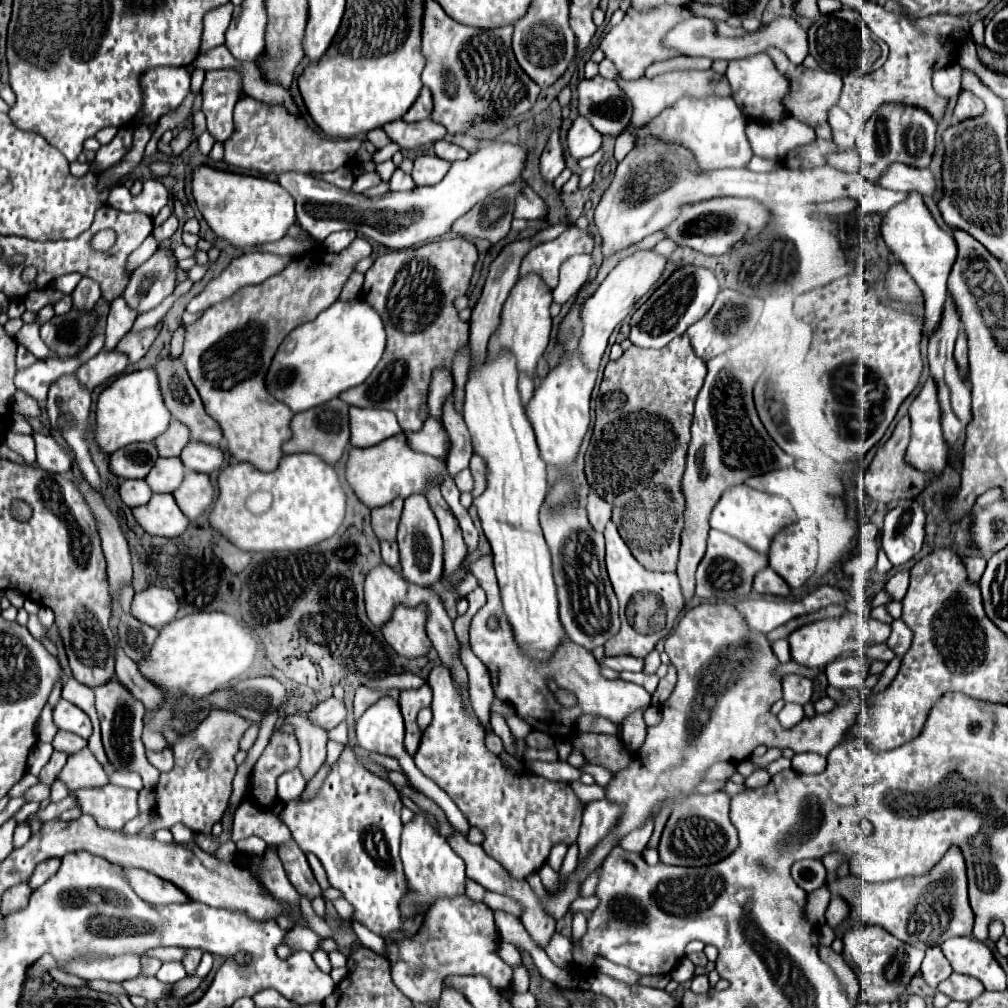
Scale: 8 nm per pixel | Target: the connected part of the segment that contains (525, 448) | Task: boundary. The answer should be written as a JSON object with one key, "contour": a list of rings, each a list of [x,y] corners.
{"contour":[[[500,358],[500,362],[492,362],[492,366],[484,362],[484,366],[480,366],[476,374],[470,374],[466,382],[464,422],[470,430],[474,452],[486,460],[486,468],[488,468],[488,488],[480,498],[474,500],[474,506],[478,508],[482,530],[494,552],[494,568],[500,584],[504,614],[508,618],[514,640],[520,646],[522,654],[526,654],[536,662],[546,662],[556,654],[560,644],[566,640],[566,632],[558,616],[558,596],[556,596],[556,582],[552,572],[552,554],[544,540],[540,520],[538,520],[540,506],[548,494],[546,462],[540,458],[540,452],[536,450],[536,436],[532,434],[532,426],[528,426],[526,410],[520,402],[516,382],[518,382],[518,374],[516,374],[516,362],[512,362],[512,358]]]}

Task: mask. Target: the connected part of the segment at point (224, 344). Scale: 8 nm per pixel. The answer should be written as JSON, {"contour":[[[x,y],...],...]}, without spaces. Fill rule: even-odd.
{"contour":[[[356,238],[346,250],[342,252],[326,252],[324,248],[314,248],[306,252],[304,256],[294,258],[286,264],[286,268],[268,280],[264,280],[258,286],[246,286],[236,294],[236,298],[230,298],[228,302],[220,302],[212,308],[208,308],[194,324],[184,326],[184,354],[182,360],[186,364],[186,370],[198,388],[206,412],[222,426],[224,438],[228,440],[228,448],[232,456],[238,462],[250,462],[258,470],[272,472],[280,464],[280,458],[284,456],[282,444],[292,438],[290,422],[294,418],[294,412],[288,410],[284,402],[278,402],[272,398],[272,394],[266,388],[266,374],[268,366],[282,344],[282,340],[300,324],[314,320],[320,312],[324,312],[328,306],[332,306],[346,280],[354,272],[356,264],[362,258],[368,258],[372,254],[372,246],[366,238]]]}

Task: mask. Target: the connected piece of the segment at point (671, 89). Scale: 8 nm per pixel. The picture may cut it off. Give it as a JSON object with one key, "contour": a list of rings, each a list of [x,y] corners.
{"contour":[[[686,70],[686,72],[668,72],[668,74],[662,74],[662,76],[656,76],[656,78],[638,78],[638,80],[624,80],[624,78],[618,78],[616,80],[620,90],[624,90],[624,94],[632,100],[632,106],[634,106],[634,114],[632,114],[632,126],[640,126],[640,122],[648,122],[648,118],[654,118],[656,114],[660,114],[660,110],[668,108],[672,102],[676,102],[680,96],[684,94],[730,94],[730,86],[728,86],[728,80],[712,70],[704,70],[704,72],[698,72],[698,70]]]}

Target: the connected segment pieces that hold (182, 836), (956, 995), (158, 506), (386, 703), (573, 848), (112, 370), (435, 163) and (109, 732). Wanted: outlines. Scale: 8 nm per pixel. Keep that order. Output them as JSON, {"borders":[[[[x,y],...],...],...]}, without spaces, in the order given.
{"borders":[[[[176,824],[170,832],[174,834],[174,840],[176,840],[178,844],[190,844],[190,842],[196,842],[192,830],[188,830],[188,828],[182,826],[182,824]]],[[[950,974],[950,978],[940,982],[938,990],[942,994],[950,996],[952,1000],[972,1002],[984,992],[984,986],[980,986],[980,982],[976,982],[976,978],[968,978],[964,974]]],[[[154,494],[152,500],[132,510],[138,524],[154,536],[176,538],[184,534],[190,520],[184,516],[172,494]]],[[[382,698],[382,700],[378,700],[376,704],[372,704],[372,706],[358,718],[358,722],[356,722],[356,736],[358,736],[358,746],[360,746],[360,748],[364,748],[364,750],[368,750],[368,752],[376,752],[376,754],[384,754],[384,756],[396,758],[396,760],[400,762],[404,774],[412,780],[412,784],[414,784],[420,792],[424,792],[426,796],[430,796],[430,798],[446,812],[450,824],[452,824],[464,838],[468,836],[470,824],[466,822],[466,818],[462,816],[462,812],[458,810],[458,806],[456,806],[430,778],[426,778],[426,776],[416,768],[412,756],[406,752],[406,748],[404,748],[404,720],[402,720],[398,702],[394,702],[392,698]]],[[[576,842],[574,844],[570,844],[570,848],[568,848],[568,854],[566,854],[566,858],[564,858],[564,864],[562,864],[562,870],[558,872],[558,874],[570,874],[574,868],[576,868],[576,862],[578,862],[578,846],[576,846]]],[[[114,350],[100,352],[76,370],[76,378],[88,392],[94,392],[94,388],[104,384],[112,376],[120,376],[126,366],[128,358],[124,358],[124,354],[114,354]]],[[[422,154],[414,160],[412,178],[414,178],[416,186],[432,186],[432,184],[438,184],[446,176],[448,168],[450,168],[450,164],[444,162],[442,158]]],[[[118,678],[108,680],[104,686],[96,686],[94,696],[96,696],[96,710],[98,710],[98,716],[102,722],[102,742],[104,742],[110,762],[116,766],[116,770],[122,770],[122,768],[138,770],[144,780],[144,788],[154,788],[160,772],[146,760],[144,744],[140,740],[142,712],[146,712],[144,704],[138,698],[134,698],[132,692]]]]}

